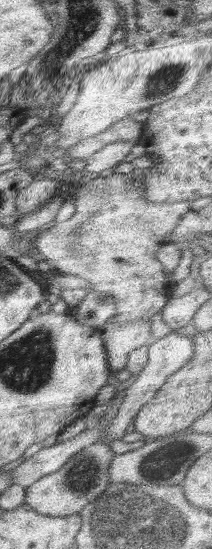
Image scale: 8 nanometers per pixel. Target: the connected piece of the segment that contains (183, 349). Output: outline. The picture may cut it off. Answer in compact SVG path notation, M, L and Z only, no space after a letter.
M174 331L174 333L162 337L160 340L152 340L152 343L147 345L146 356L148 357L148 365L145 365L144 369L138 374L138 378L134 379L134 383L126 391L124 402L120 404L116 417L114 417L114 420L111 420L108 430L111 438L109 442L121 439L123 435L126 435L126 428L134 421L140 409L155 397L159 387L164 384L166 378L172 373L176 373L180 367L184 367L192 359L192 355L194 355L194 337L192 335L182 335L178 331Z

